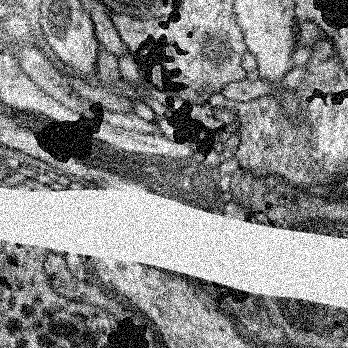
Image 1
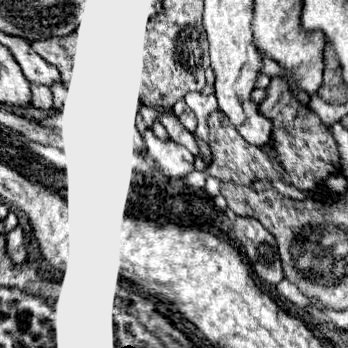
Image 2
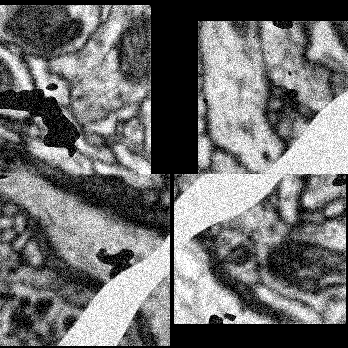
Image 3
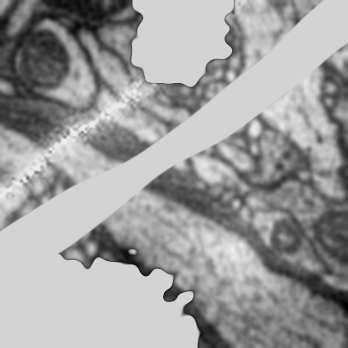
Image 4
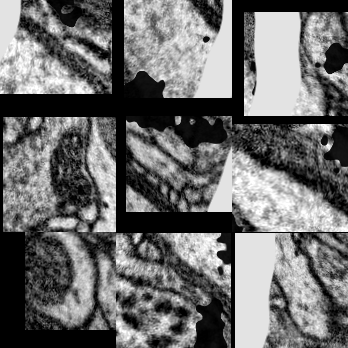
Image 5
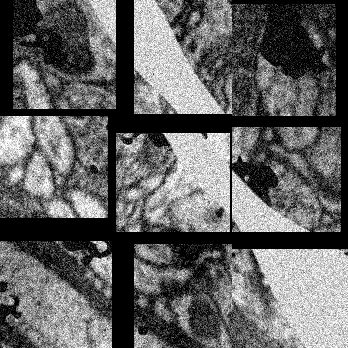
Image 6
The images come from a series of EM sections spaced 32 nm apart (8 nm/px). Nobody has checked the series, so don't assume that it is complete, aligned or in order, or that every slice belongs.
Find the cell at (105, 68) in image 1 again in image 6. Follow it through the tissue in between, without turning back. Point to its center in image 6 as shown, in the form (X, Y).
(40, 179)

